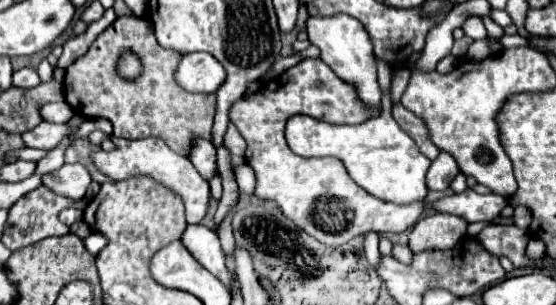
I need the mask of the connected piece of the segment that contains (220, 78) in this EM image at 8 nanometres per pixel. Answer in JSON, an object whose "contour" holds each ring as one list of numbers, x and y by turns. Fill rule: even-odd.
{"contour":[[206,52,186,54,176,70,178,84,190,92,216,92,226,80,226,70,222,64]]}

